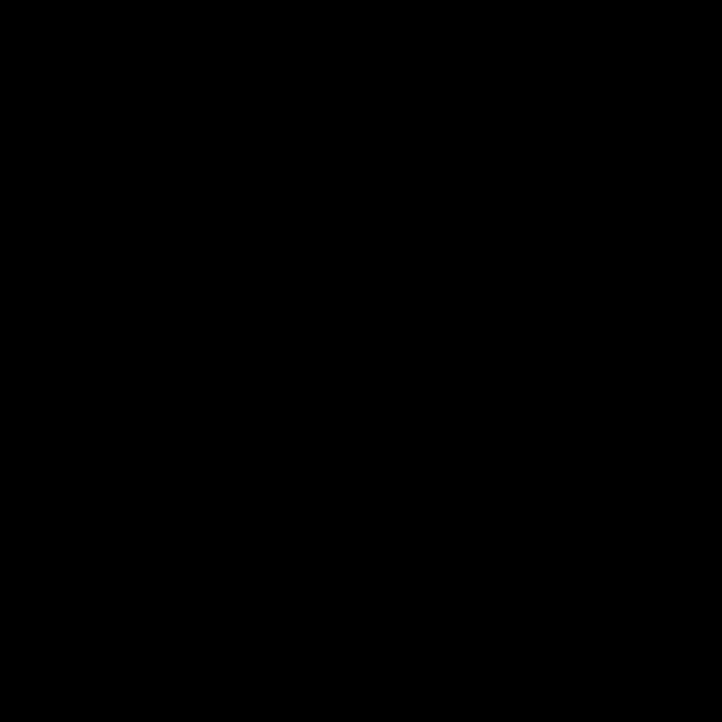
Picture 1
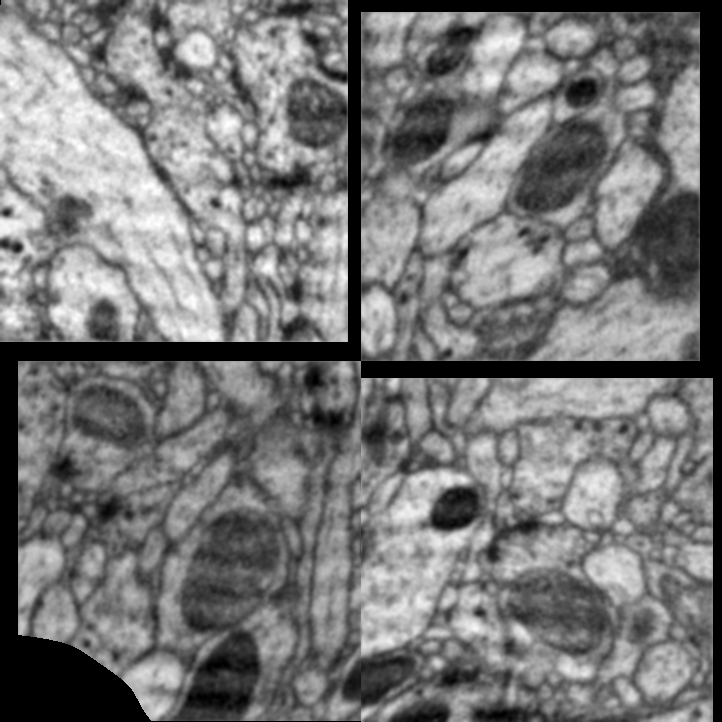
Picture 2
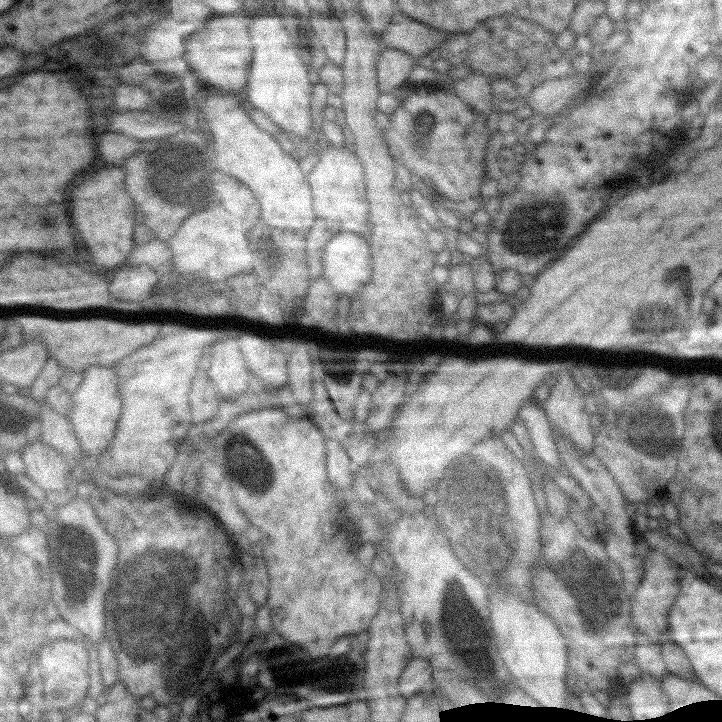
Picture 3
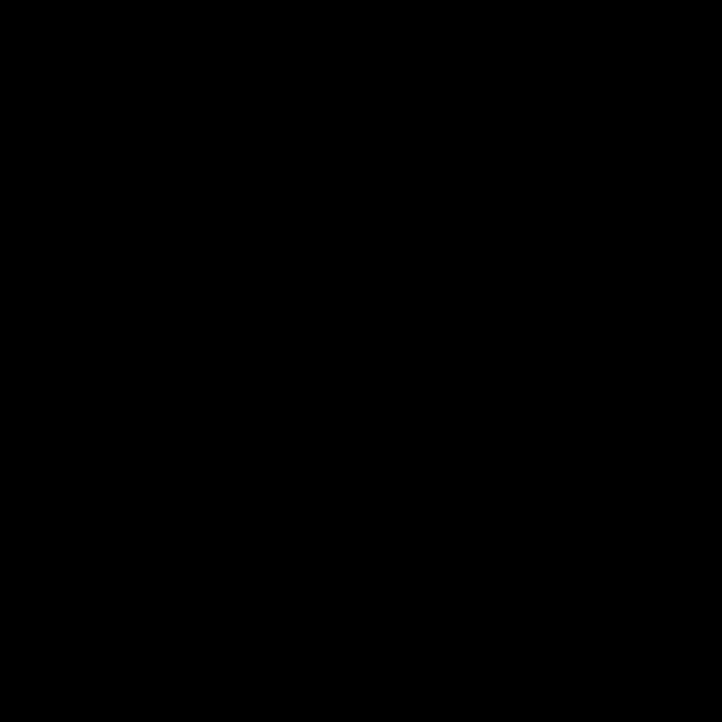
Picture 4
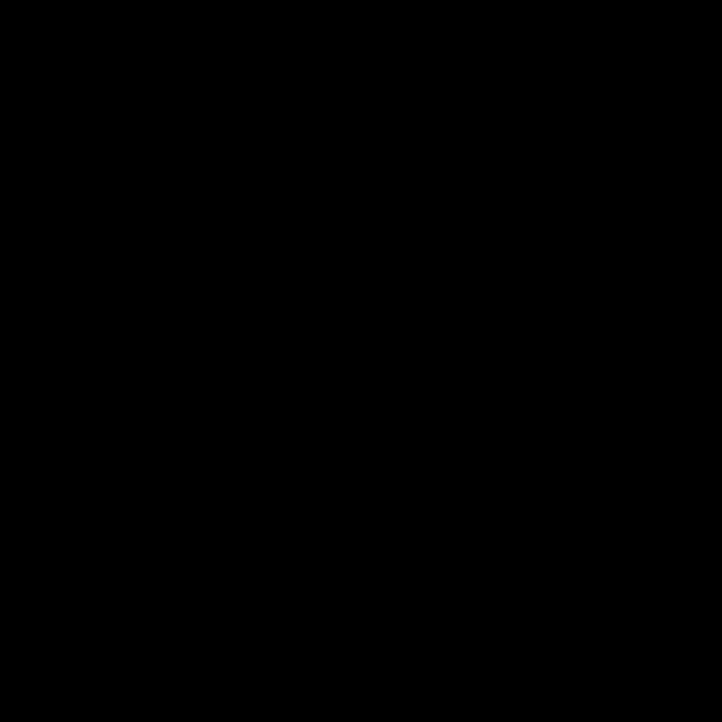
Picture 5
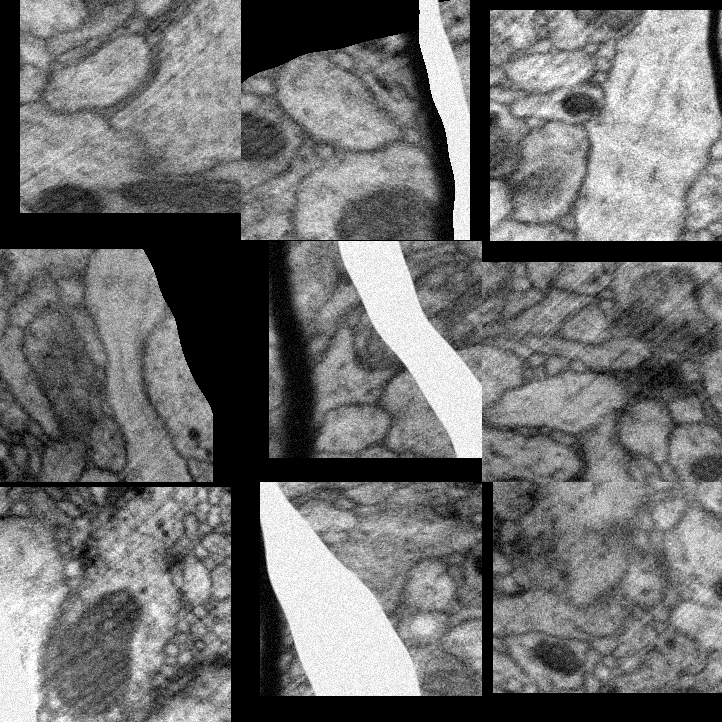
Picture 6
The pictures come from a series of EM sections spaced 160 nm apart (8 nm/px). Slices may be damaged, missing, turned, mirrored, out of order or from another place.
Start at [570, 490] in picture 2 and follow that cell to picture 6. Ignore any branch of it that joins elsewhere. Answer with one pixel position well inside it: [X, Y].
[353, 426]

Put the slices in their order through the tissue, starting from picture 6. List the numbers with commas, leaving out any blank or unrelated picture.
6, 3, 2

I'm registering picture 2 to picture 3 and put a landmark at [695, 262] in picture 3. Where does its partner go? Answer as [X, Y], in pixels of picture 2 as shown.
[49, 180]

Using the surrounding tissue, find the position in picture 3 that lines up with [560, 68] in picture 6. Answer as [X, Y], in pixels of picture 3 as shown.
[568, 435]

